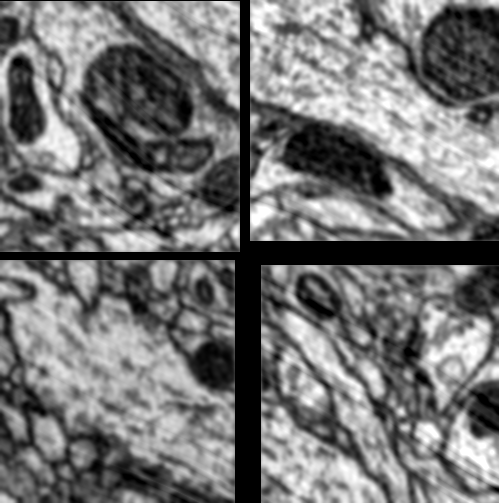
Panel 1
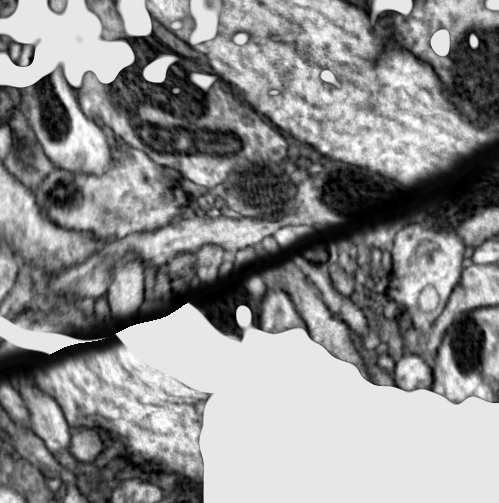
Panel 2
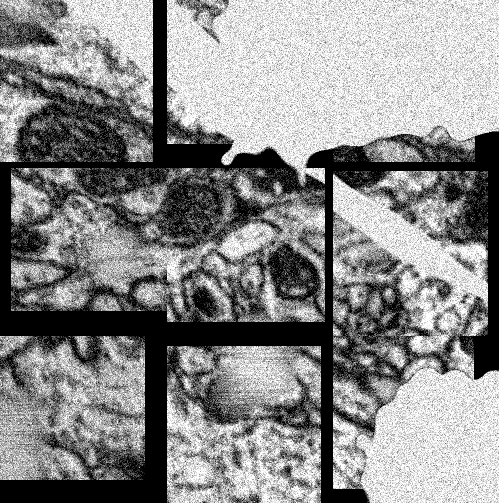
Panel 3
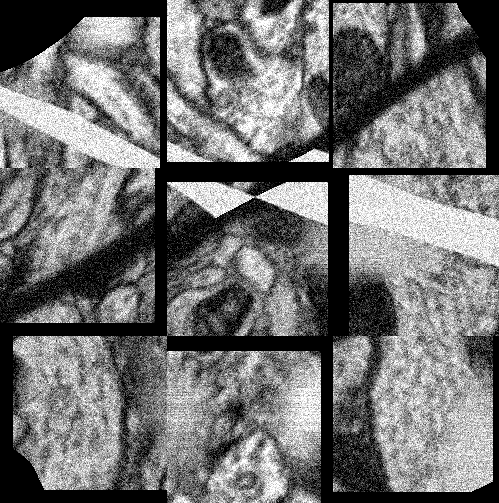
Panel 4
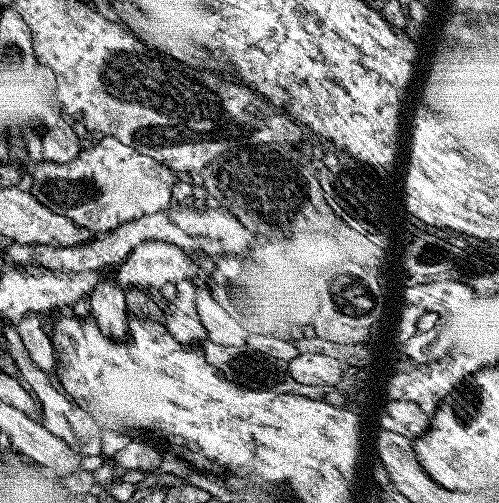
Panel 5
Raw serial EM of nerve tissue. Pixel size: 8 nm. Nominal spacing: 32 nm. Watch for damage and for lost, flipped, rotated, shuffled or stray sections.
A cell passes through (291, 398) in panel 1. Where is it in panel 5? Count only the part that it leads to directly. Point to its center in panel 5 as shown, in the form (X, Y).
(314, 370)

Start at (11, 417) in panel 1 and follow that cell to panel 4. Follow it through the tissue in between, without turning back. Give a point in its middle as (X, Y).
(17, 151)

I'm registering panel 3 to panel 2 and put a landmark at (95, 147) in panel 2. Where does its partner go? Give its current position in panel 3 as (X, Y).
(40, 203)

